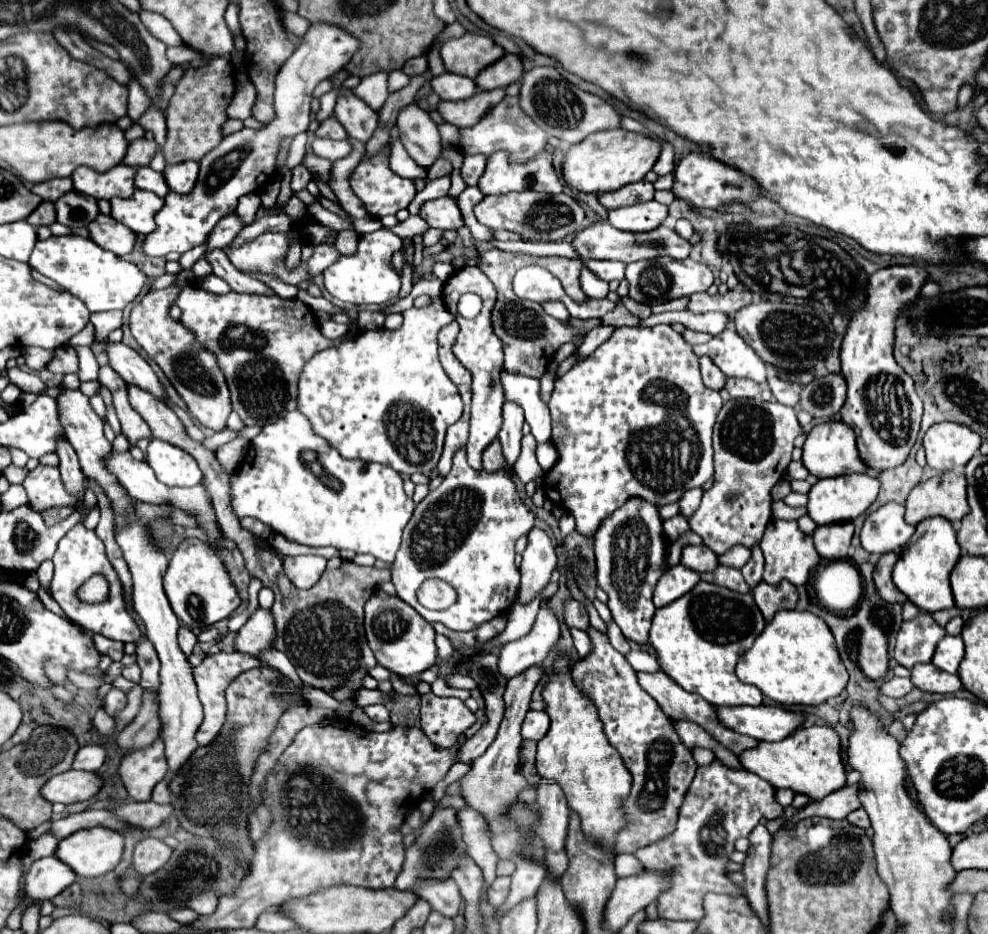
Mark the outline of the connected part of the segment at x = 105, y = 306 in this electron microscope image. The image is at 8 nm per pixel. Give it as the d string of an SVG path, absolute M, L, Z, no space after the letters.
M51 236L39 240L29 258L29 264L39 274L55 280L73 296L77 296L89 312L107 312L123 310L143 288L147 276L131 262L115 256L113 252L103 250L93 240L83 236Z

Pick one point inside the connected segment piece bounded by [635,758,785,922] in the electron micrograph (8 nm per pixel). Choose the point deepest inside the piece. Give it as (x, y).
(722, 803)

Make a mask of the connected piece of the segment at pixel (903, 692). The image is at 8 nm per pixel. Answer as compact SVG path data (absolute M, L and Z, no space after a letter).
M889 678L883 686L881 686L881 692L887 694L887 696L893 696L893 698L901 698L901 696L907 696L911 690L913 690L913 682L909 678Z

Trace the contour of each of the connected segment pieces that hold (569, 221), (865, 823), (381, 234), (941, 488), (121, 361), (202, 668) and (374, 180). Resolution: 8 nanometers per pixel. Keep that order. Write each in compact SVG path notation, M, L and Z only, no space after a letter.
M535 190L509 192L509 194L491 194L485 196L475 206L475 218L491 228L491 230L509 230L519 234L525 240L565 240L569 234L575 234L585 224L585 210L577 198L561 192L561 194L541 194Z
M859 808L859 810L855 810L855 812L851 812L847 818L845 818L847 822L851 822L853 826L861 826L861 828L869 828L869 818L867 818L867 814L865 814L865 810L863 808Z
M383 228L379 232L363 234L359 238L359 250L355 256L341 256L341 260L337 264L333 264L333 266L329 266L329 270L325 270L323 276L325 276L327 292L337 300L355 304L355 306L367 306L367 304L383 306L385 302L395 300L399 294L401 280L391 266L391 256L401 246L403 246L403 240L387 228Z
M949 470L917 484L909 492L905 508L905 520L913 526L929 516L941 516L951 522L961 520L969 512L965 474Z
M103 342L105 344L105 352L109 358L109 366L113 366L113 370L129 384L135 384L139 388L145 388L147 392L151 392L155 398L163 400L165 388L159 382L159 378L155 376L155 372L151 370L151 366L129 346L125 346L123 342Z
M215 652L215 654L209 654L197 668L195 668L195 682L197 682L197 688L199 688L199 700L203 704L203 710L205 710L205 720L203 724L199 726L197 734L195 734L195 740L199 744L207 744L211 742L219 728L223 726L223 720L225 720L225 688L227 684L241 672L249 670L249 668L255 668L259 666L259 658L253 656L253 654L247 654L247 652Z
M377 154L373 158L365 158L361 160L361 164L357 164L357 168L349 174L349 184L355 192L355 196L363 202L365 210L369 216L373 218L381 218L387 214L395 214L401 208L407 208L411 204L411 200L417 194L415 182L409 178L401 178L397 176L391 168L389 168L389 160L385 154Z

